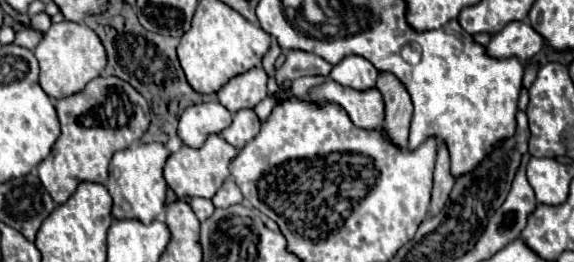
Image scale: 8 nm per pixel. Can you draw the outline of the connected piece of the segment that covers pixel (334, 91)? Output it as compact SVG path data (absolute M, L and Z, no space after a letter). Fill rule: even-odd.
M329 79L327 83L309 91L309 101L339 103L345 107L351 121L361 129L377 129L385 123L385 105L381 93L375 87L369 91L353 91L351 87L343 87Z

